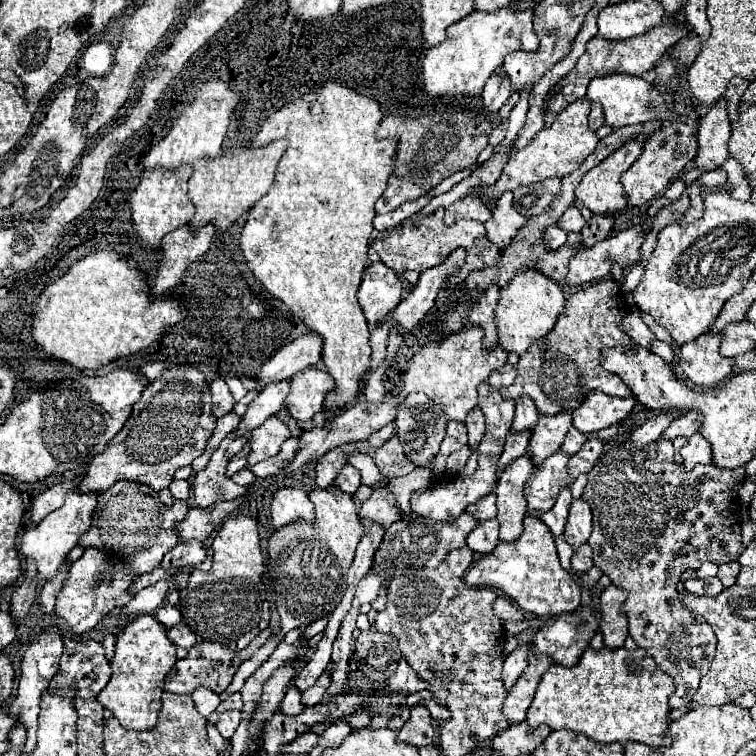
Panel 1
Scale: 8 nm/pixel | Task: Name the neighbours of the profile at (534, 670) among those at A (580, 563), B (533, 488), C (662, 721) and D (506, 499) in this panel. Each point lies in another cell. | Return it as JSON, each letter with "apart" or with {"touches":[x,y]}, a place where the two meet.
{"A":"apart","B":"apart","C":{"touches":[535,690]},"D":"apart"}

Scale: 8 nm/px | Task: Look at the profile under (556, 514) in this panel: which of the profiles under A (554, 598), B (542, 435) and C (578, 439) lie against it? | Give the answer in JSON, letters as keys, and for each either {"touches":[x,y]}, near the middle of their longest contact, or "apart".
{"A":{"touches":[545,525]},"B":"apart","C":"apart"}

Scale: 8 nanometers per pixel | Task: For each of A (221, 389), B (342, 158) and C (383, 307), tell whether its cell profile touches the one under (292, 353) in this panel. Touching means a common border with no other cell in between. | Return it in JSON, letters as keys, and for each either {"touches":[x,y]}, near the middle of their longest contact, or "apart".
{"A":"apart","B":{"touches":[321,343]},"C":"apart"}

